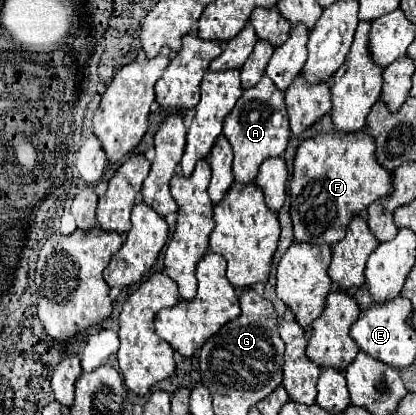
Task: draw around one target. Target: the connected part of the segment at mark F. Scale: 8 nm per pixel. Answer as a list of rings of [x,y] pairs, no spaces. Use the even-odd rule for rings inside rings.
[[[366,131],[354,135],[316,135],[302,141],[296,151],[290,189],[290,217],[294,241],[334,247],[346,233],[348,223],[372,203],[392,191],[392,175],[374,159],[374,139]]]

